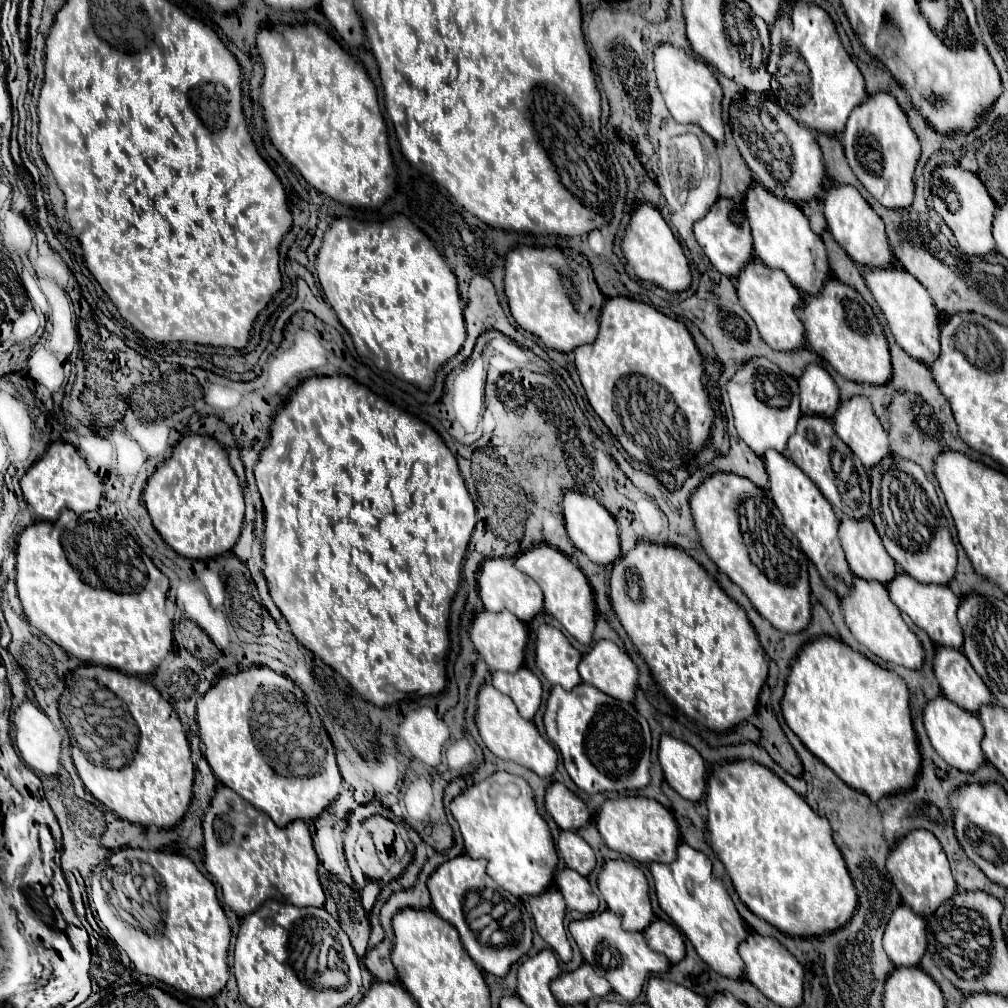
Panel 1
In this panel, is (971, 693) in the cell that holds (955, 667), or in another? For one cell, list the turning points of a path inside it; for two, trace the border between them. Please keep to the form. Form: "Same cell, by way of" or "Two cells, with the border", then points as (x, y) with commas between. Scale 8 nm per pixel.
Same cell, by way of (959, 671), (973, 691)

